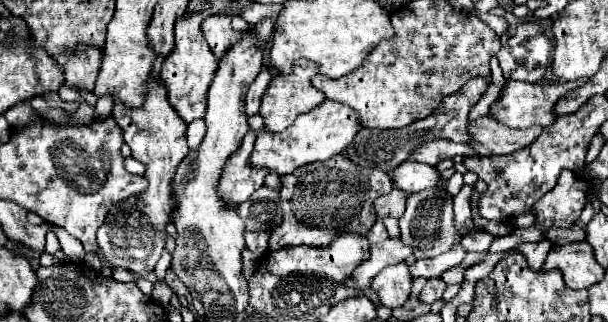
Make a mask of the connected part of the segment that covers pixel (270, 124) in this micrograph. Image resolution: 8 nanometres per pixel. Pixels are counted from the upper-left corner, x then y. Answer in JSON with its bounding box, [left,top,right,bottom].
[260,59,324,133]

